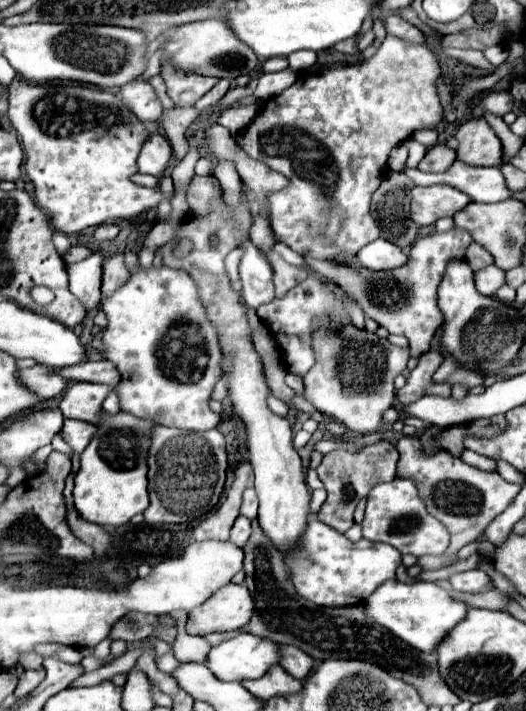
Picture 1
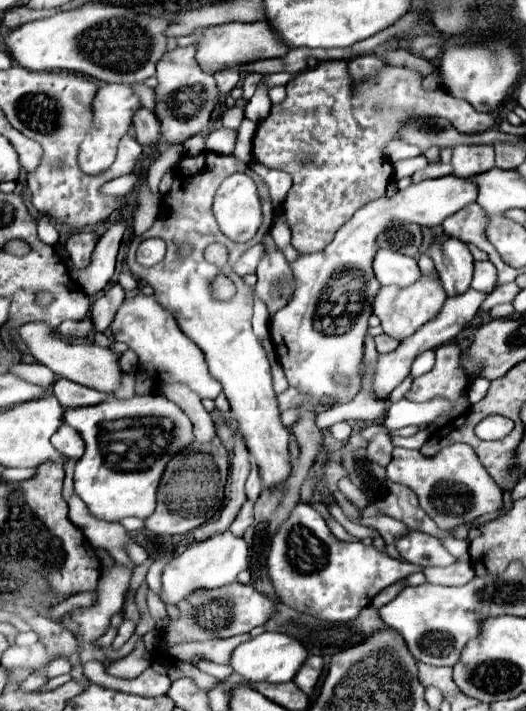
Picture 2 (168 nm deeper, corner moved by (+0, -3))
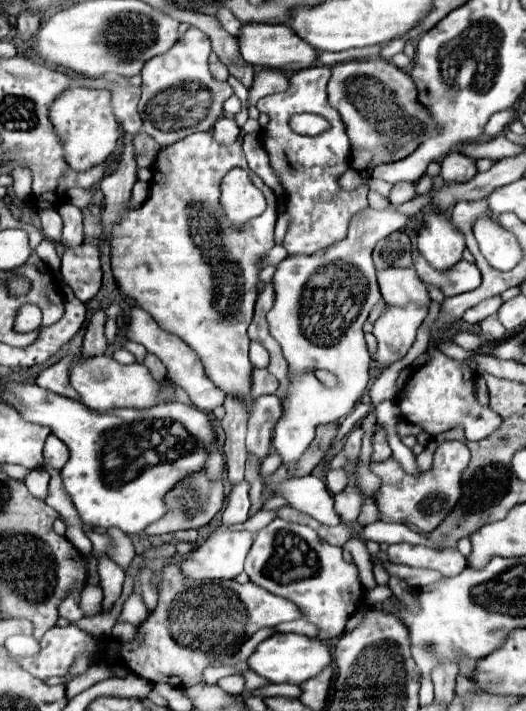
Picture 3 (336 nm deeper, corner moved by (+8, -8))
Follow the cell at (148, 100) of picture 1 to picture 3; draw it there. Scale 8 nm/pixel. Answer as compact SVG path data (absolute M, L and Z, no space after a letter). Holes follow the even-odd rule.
M68 89L56 103L50 107L50 119L56 127L56 133L66 151L66 163L74 171L88 171L100 161L104 161L114 149L120 137L116 117L112 113L110 91L104 89Z

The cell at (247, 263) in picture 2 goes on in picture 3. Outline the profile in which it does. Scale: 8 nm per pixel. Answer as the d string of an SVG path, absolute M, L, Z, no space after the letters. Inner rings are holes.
M275 245L267 254L260 260L258 268L264 269L268 265L277 265L287 257L288 253L281 245Z

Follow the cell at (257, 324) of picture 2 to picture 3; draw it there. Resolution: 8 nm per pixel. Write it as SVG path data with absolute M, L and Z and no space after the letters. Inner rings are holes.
M252 341L250 343L250 359L254 367L268 367L268 351L262 343Z

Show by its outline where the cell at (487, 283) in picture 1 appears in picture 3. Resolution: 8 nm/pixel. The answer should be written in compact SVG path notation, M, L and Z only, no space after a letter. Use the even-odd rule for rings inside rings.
M420 257L416 259L414 267L424 283L432 283L432 285L440 287L446 297L472 291L480 285L478 267L468 261L460 261L456 267L452 267L452 271L446 271L446 273L428 267L428 263L424 263L424 259L420 259Z

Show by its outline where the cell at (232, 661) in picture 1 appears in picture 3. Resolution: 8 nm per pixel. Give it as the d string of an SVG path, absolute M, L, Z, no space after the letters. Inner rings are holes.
M274 633L272 637L264 639L248 657L248 667L260 677L268 679L270 683L294 683L294 685L300 685L310 677L316 677L330 663L332 655L324 641L310 639L298 633Z

